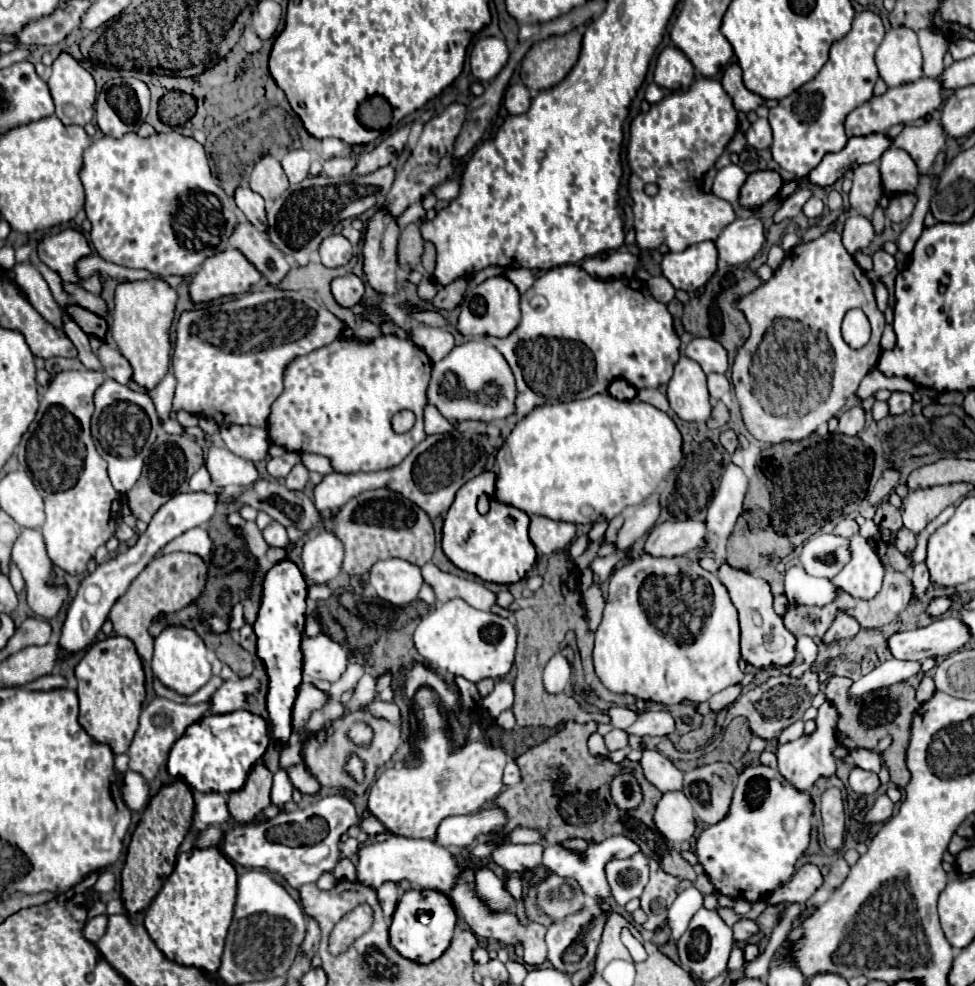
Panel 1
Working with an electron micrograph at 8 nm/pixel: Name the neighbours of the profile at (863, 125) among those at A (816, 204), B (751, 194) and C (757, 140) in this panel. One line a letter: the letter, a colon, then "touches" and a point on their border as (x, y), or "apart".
A: apart
B: apart
C: apart

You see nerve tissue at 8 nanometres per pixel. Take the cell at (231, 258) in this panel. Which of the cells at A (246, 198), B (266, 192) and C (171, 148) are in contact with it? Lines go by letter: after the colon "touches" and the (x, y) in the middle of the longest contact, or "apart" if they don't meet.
A: apart
B: apart
C: touches (210, 257)

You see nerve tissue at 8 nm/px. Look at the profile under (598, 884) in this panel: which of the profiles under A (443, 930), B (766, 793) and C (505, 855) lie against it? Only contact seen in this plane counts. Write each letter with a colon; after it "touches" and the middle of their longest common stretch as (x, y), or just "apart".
A: apart
B: apart
C: touches (540, 855)

